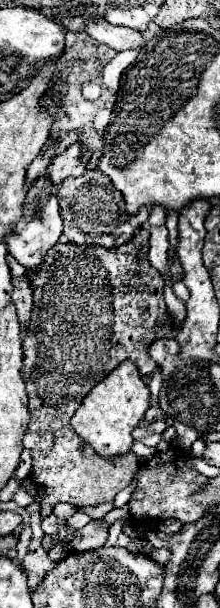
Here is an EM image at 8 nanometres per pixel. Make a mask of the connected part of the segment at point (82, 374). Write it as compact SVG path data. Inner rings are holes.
M139 229L135 231L135 235L131 237L131 241L119 245L117 249L103 249L99 245L77 245L77 243L67 243L67 241L59 241L53 249L47 251L43 263L33 269L33 271L27 271L27 277L31 281L31 287L33 287L33 313L31 313L31 319L29 319L29 327L27 327L27 337L23 339L23 369L21 369L21 377L25 381L25 387L27 387L27 393L29 393L29 413L31 413L31 421L29 421L29 427L25 431L25 437L23 437L23 445L27 449L33 451L33 469L31 469L31 479L43 489L41 493L41 517L49 517L53 513L53 507L57 503L71 503L75 507L95 507L95 505L101 505L105 501L113 501L115 495L127 487L135 473L139 471L139 461L135 457L135 465L131 465L131 451L125 453L123 457L111 457L111 459L105 459L105 457L99 457L95 453L95 449L91 449L69 425L73 413L77 411L77 407L81 405L83 397L91 391L91 387L95 387L107 373L111 373L111 369L115 369L119 365L119 361L125 361L125 359L131 359L139 373L145 377L145 375L151 375L157 367L157 363L147 355L147 349L149 345L167 335L171 329L173 329L173 319L169 317L169 311L167 311L167 305L165 305L165 299L163 299L163 289L165 289L165 277L155 269L151 267L149 259L147 259L147 251L149 251L149 231L145 229Z

